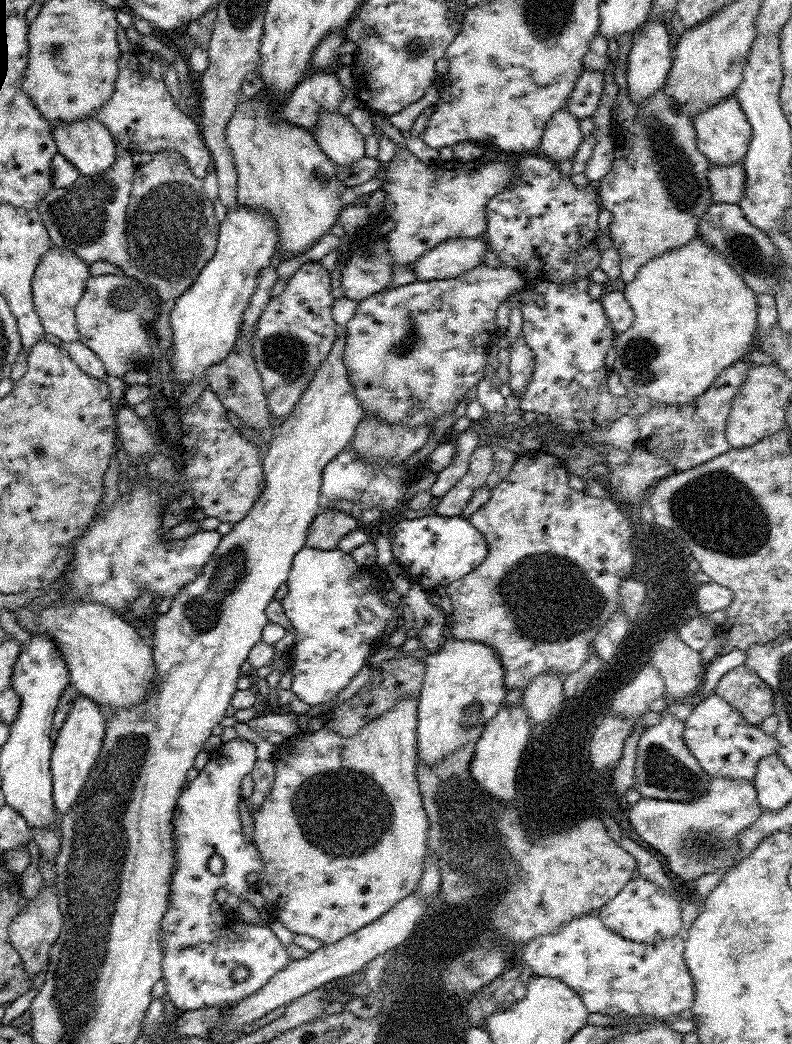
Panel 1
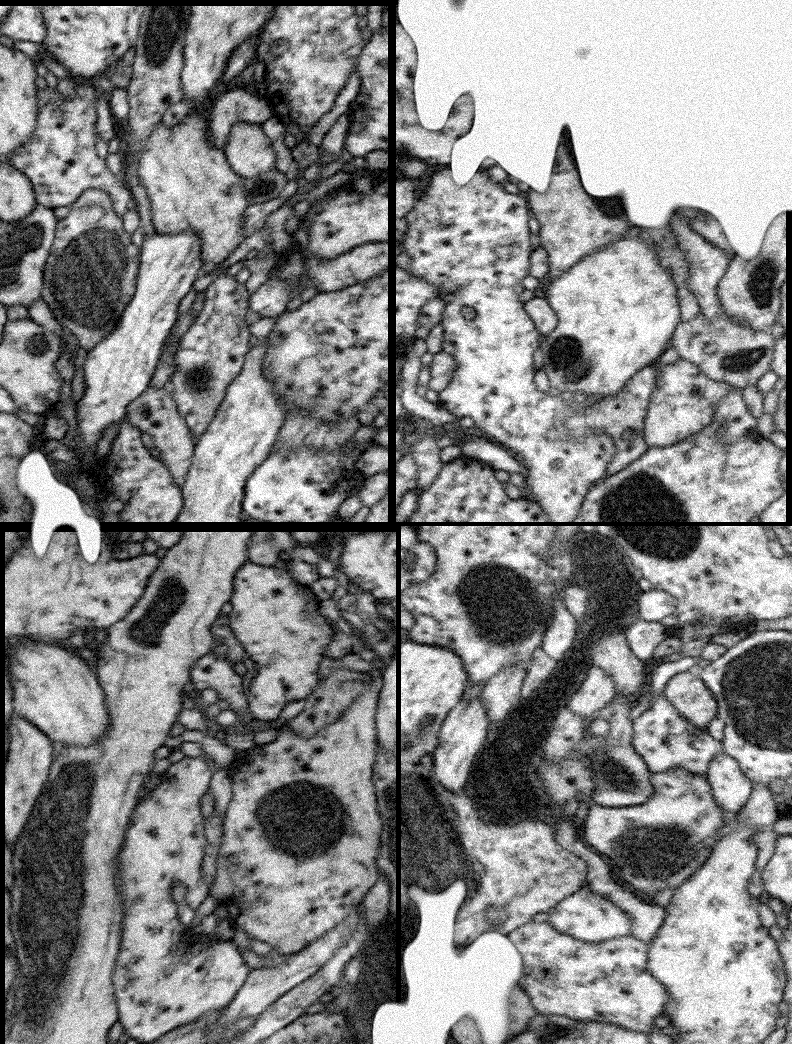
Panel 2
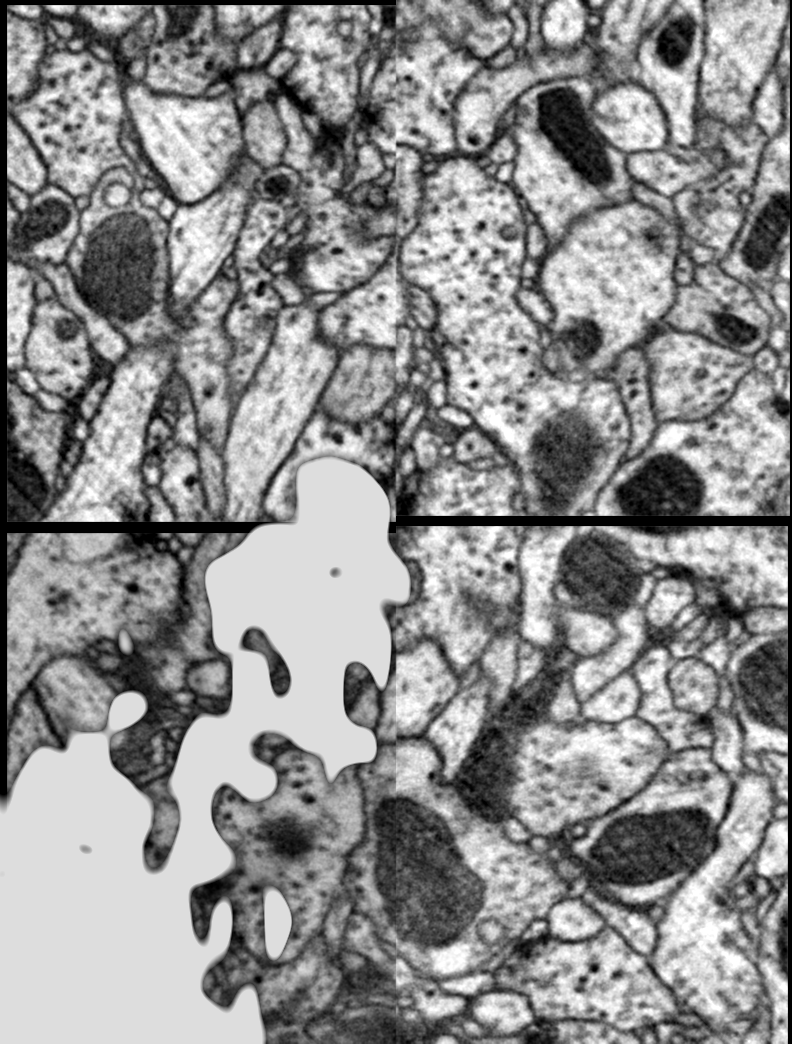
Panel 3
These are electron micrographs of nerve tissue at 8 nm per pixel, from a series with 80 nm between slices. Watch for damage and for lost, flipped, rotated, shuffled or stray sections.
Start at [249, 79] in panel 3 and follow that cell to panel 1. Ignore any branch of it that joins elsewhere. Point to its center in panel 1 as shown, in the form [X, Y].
[317, 93]

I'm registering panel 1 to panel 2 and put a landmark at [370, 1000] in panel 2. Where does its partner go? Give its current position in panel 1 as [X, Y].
[409, 1000]

